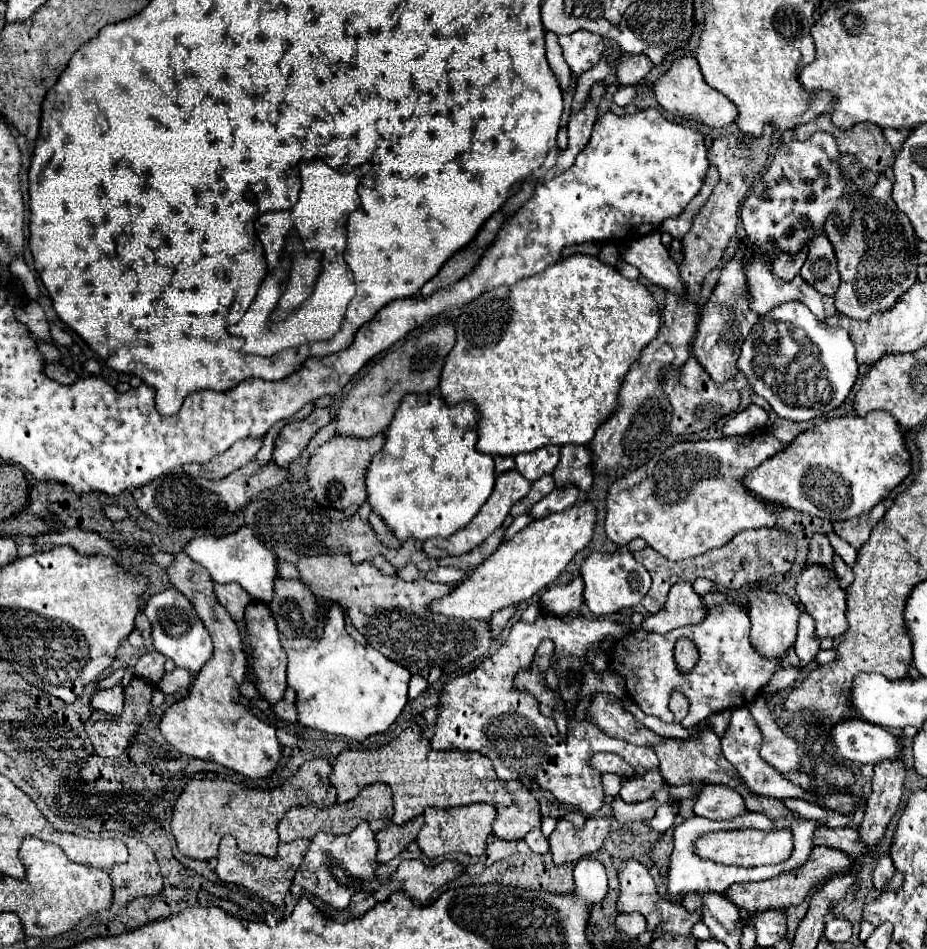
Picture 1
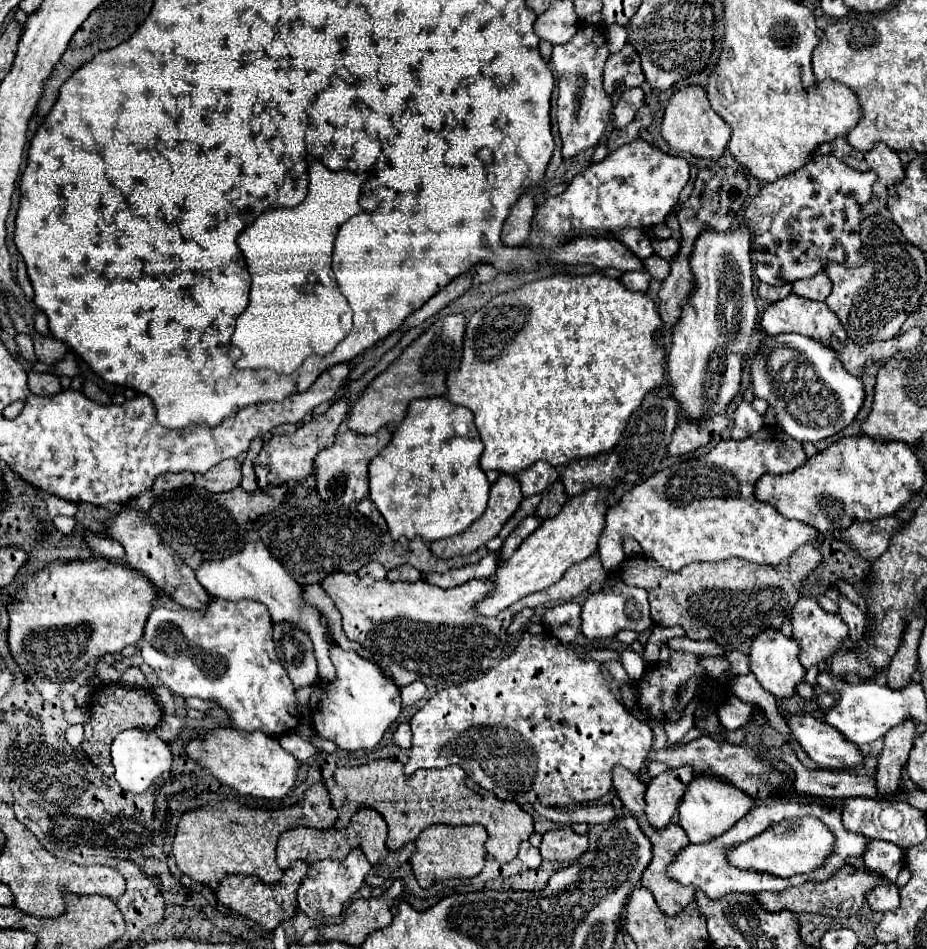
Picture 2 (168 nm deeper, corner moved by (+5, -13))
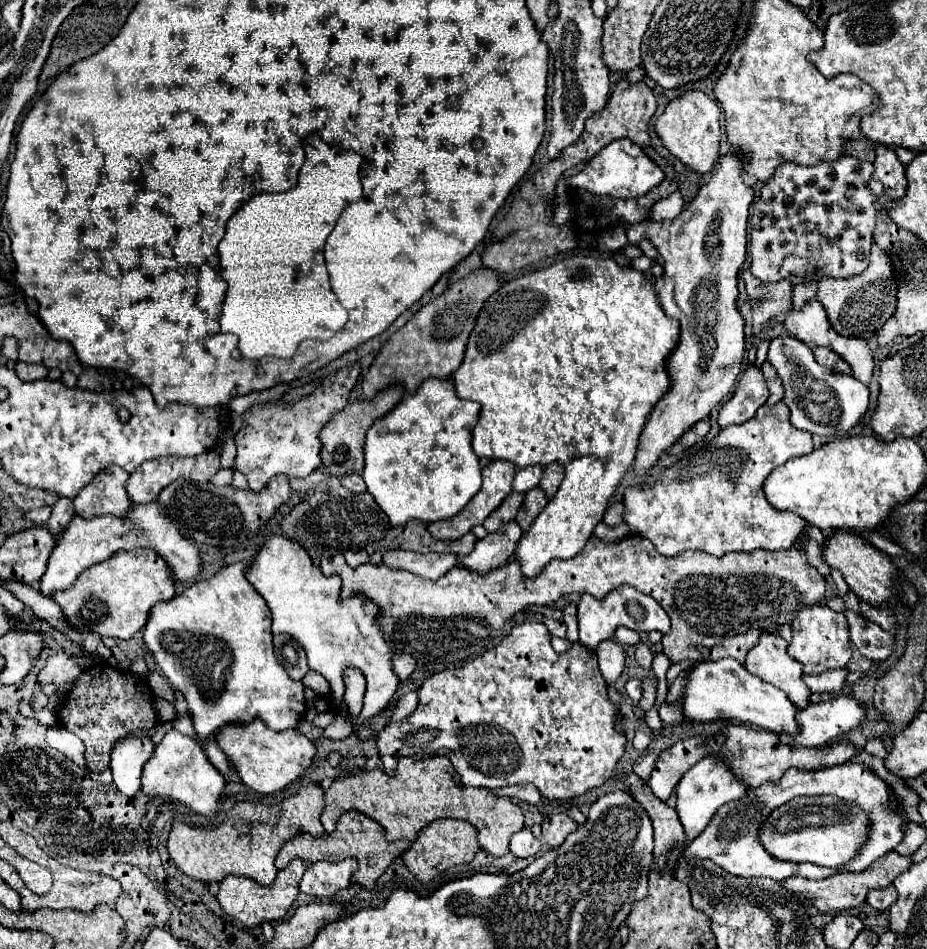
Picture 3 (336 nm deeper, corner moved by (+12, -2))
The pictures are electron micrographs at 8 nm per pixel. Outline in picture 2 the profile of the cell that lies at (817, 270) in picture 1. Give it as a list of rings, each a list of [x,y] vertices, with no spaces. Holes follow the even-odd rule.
[[[816,273],[812,279],[800,279],[794,283],[794,293],[812,301],[826,301],[832,291],[832,283],[826,273]]]

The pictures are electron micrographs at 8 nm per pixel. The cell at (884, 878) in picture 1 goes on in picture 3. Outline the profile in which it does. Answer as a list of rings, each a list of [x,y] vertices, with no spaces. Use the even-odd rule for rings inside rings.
[[[891,884],[891,886],[887,886],[887,888],[879,888],[879,890],[871,890],[869,892],[869,896],[867,896],[867,902],[873,906],[873,908],[877,908],[877,910],[887,910],[887,908],[891,908],[891,904],[897,900],[897,890],[895,890],[895,886]]]

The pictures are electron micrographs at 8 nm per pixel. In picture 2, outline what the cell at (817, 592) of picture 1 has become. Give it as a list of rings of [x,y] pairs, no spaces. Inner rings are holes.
[[[798,599],[792,611],[794,637],[800,641],[800,663],[810,669],[830,657],[840,641],[848,639],[848,625],[838,613],[824,611],[816,599]]]

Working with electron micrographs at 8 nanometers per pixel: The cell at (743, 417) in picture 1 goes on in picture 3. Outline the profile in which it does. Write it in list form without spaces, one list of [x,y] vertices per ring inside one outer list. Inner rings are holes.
[[[749,364],[733,392],[733,396],[721,406],[717,424],[721,428],[731,426],[731,424],[743,424],[749,418],[755,416],[757,408],[765,406],[769,398],[769,388],[763,378],[763,372],[755,366]]]

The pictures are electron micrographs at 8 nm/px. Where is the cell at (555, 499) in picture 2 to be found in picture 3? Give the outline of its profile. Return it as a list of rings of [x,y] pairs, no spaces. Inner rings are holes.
[[[533,488],[533,490],[529,490],[529,492],[525,494],[523,506],[521,506],[521,510],[519,510],[517,518],[515,518],[523,532],[529,530],[529,526],[531,526],[533,520],[539,516],[539,512],[545,508],[545,504],[547,504],[547,498],[545,498],[545,494],[543,494],[541,488]]]

